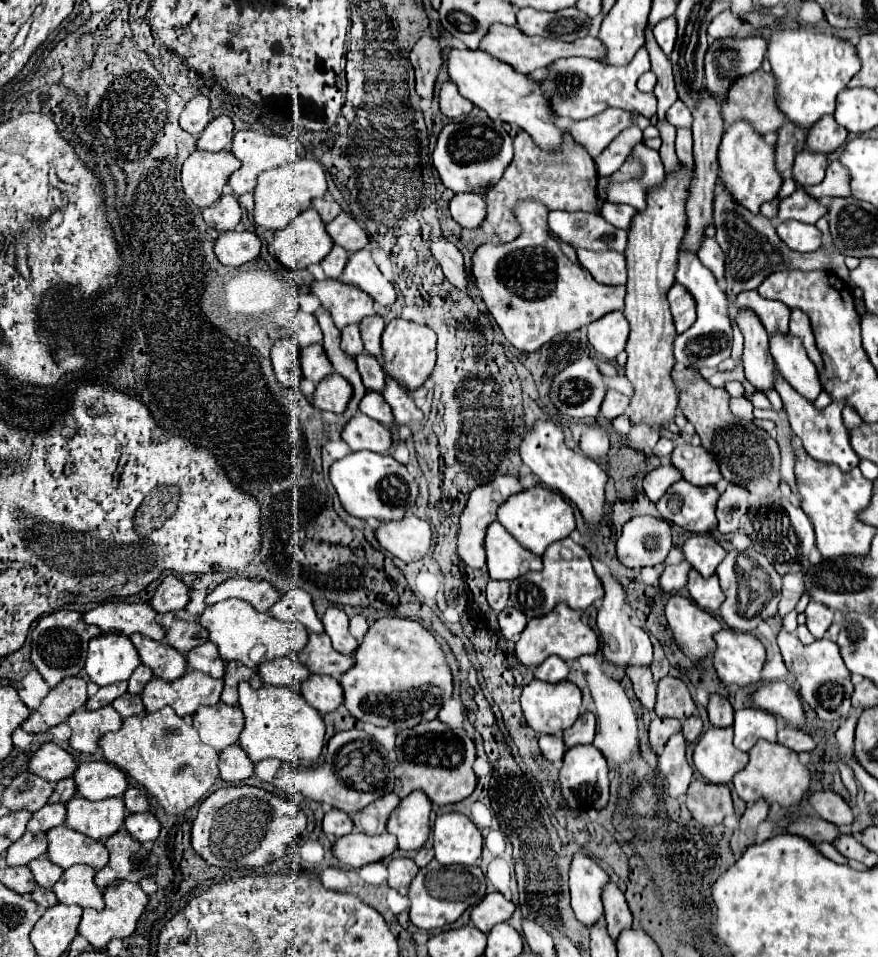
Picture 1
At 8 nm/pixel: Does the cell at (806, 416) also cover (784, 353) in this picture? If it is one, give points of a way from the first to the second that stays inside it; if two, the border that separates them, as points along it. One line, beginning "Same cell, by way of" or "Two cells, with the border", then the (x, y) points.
Two cells, with the border (775, 366), (778, 367), (781, 375), (799, 395), (805, 397), (807, 401), (813, 402)

